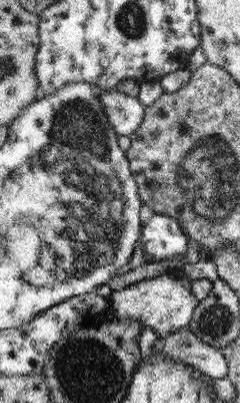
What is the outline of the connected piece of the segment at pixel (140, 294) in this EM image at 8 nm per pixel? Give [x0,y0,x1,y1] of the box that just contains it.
[108,268,200,337]

